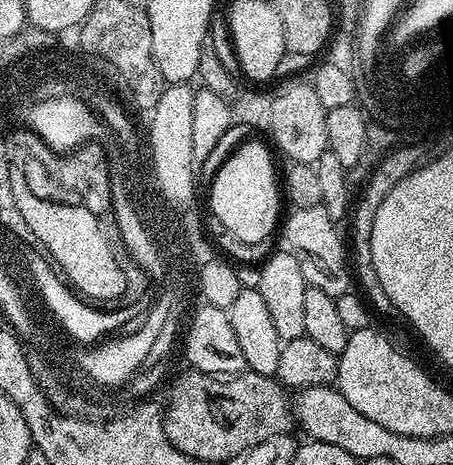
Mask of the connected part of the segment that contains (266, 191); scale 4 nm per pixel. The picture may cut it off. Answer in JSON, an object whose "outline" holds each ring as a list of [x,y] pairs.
{"outline":[[[264,143],[242,144],[217,169],[216,176],[212,179],[212,192],[208,195],[208,203],[212,206],[211,218],[216,218],[240,243],[262,242],[271,231],[273,234],[277,230],[278,220],[282,215],[282,191],[278,186],[278,171],[276,175],[276,167],[272,164],[273,152],[269,144]]]}

